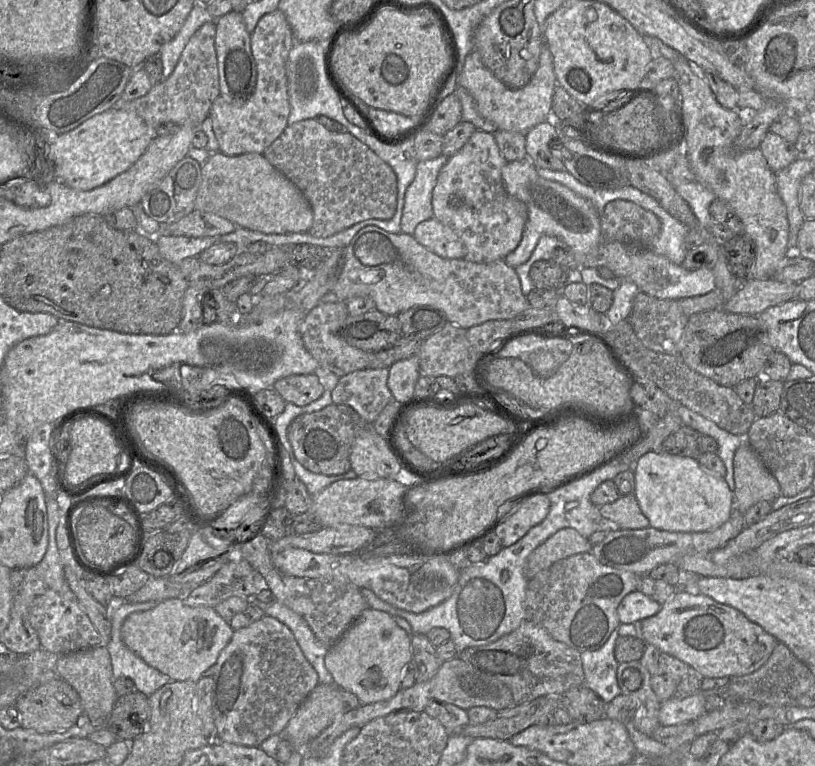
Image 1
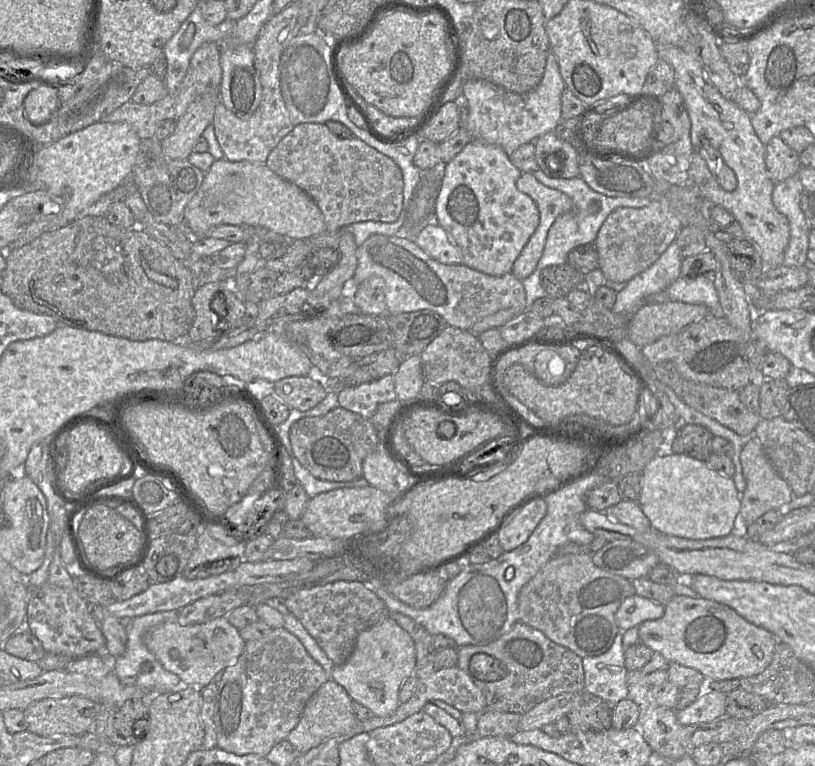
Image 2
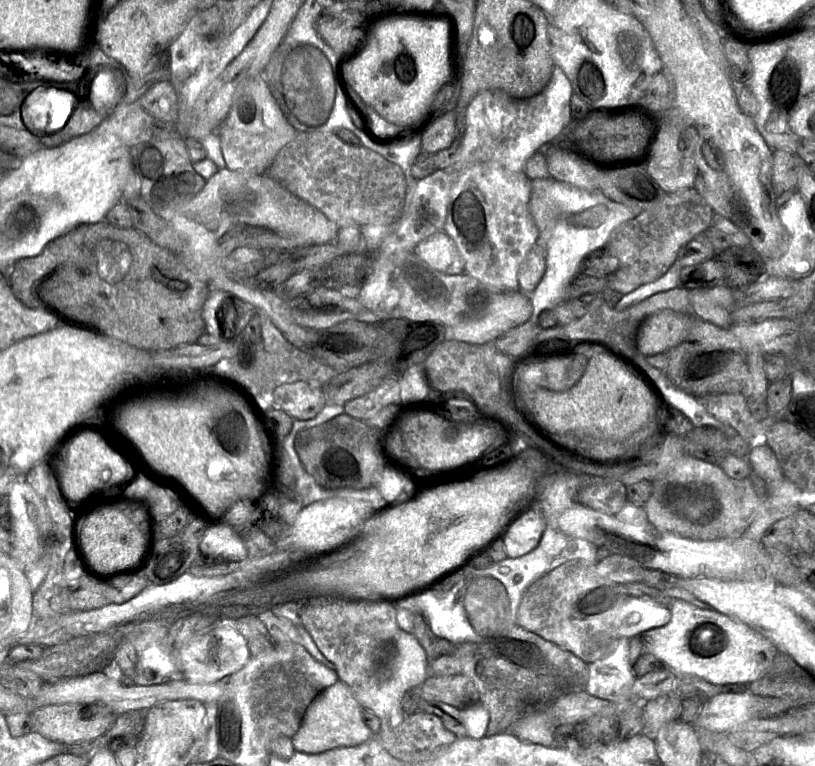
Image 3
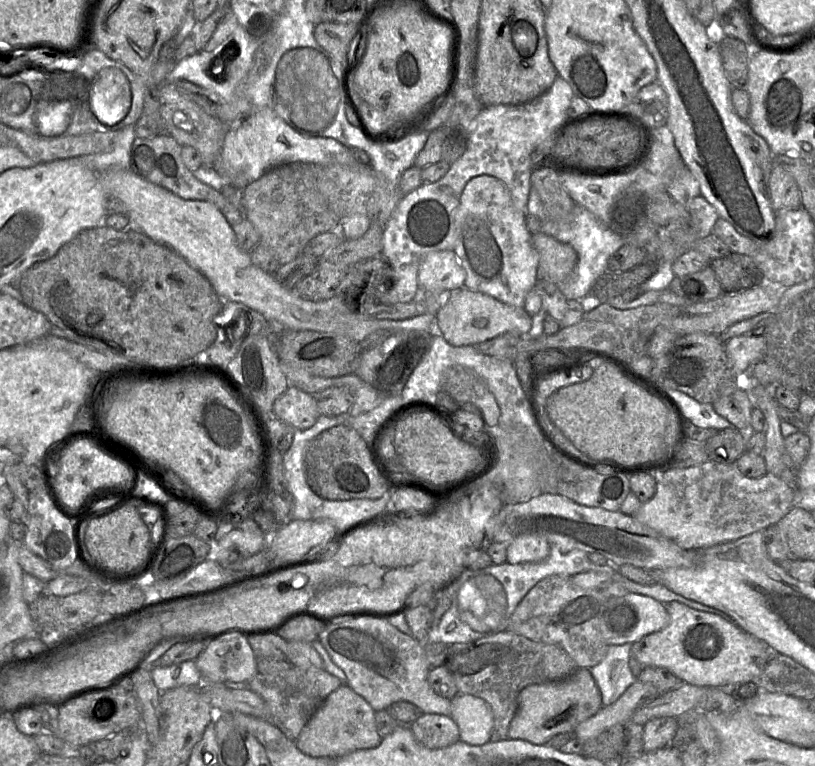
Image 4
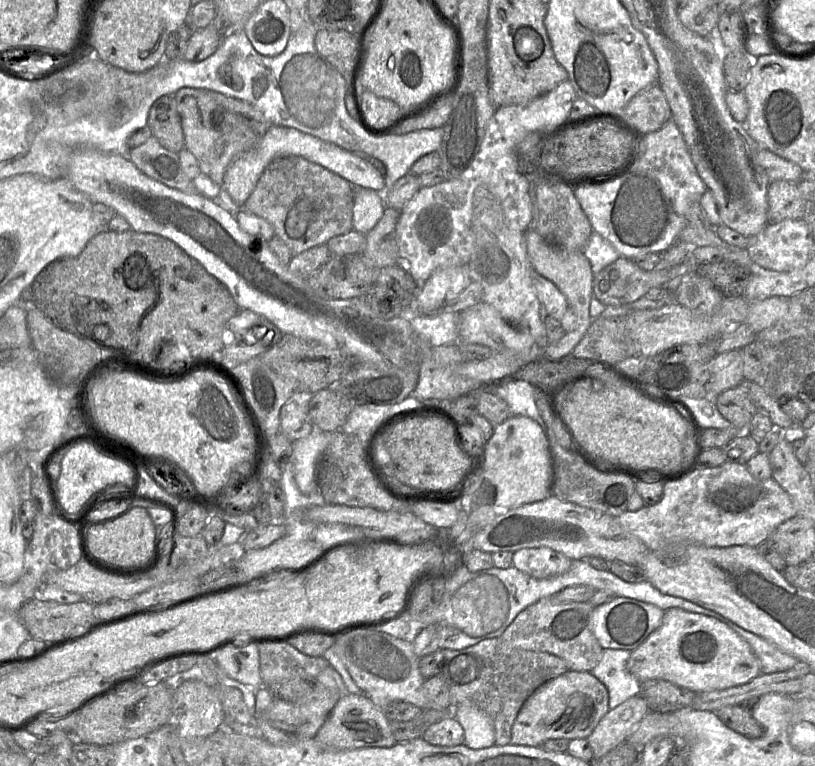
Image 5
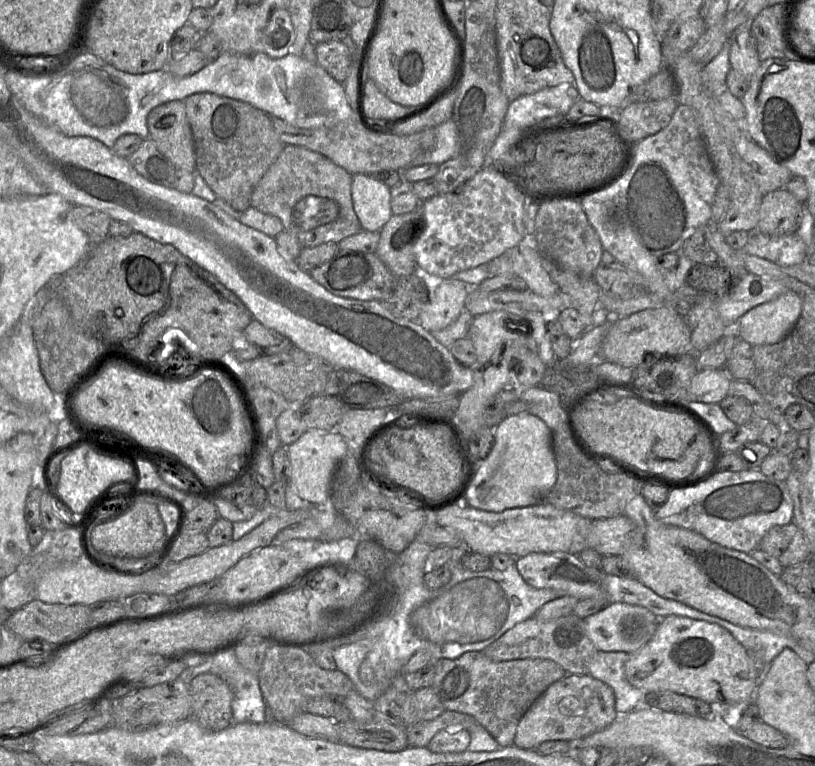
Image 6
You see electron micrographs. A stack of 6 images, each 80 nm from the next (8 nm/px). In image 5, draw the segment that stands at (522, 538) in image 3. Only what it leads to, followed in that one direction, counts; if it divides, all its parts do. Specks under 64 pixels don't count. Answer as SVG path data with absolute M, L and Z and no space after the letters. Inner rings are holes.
M548 547L524 548L513 553L513 566L536 579L566 573L572 560Z

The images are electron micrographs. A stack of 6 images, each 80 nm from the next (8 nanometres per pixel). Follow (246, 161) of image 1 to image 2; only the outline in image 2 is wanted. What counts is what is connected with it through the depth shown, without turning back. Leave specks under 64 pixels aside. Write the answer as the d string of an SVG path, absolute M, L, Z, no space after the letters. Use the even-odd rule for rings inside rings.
M223 158L215 160L204 173L199 191L185 207L183 227L193 239L201 239L205 238L207 232L213 227L225 224L263 227L294 241L307 240L326 232L323 214L314 200L300 188L272 172L266 163L231 162Z

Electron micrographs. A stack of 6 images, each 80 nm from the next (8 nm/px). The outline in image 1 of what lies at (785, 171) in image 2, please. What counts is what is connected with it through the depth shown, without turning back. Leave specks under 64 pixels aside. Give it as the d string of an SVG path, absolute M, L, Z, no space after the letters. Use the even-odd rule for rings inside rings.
M768 131L759 146L770 169L778 173L798 158L795 145L781 136Z

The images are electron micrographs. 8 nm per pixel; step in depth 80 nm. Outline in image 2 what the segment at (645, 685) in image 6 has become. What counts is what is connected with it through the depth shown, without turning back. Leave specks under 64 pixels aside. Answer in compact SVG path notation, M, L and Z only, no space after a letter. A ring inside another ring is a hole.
M674 595L664 606L664 615L657 620L648 620L638 626L639 641L647 646L652 652L660 653L668 662L678 663L680 665L693 668L700 672L708 680L727 680L727 679L741 679L755 676L763 672L771 663L776 644L778 640L768 630L755 626L746 621L738 613L728 606L719 604L717 602L707 600L701 597L691 598L687 596Z

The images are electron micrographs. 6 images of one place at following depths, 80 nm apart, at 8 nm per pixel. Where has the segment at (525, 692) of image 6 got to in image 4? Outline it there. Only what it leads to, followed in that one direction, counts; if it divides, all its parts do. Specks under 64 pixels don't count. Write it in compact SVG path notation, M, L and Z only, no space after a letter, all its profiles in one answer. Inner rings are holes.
M508 630L473 642L450 644L444 653L444 667L453 676L458 694L479 697L490 706L493 742L508 738L510 723L518 707L518 696L524 688L563 680L578 669L573 659L559 646L535 642Z

